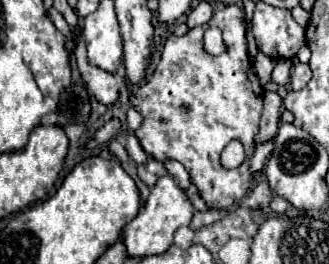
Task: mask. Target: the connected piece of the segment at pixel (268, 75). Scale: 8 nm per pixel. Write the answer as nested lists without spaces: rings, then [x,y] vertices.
[[[258,52],[258,58],[256,58],[256,64],[254,64],[254,70],[256,70],[256,76],[262,84],[262,88],[272,82],[272,70],[274,70],[274,62],[270,58],[266,58],[264,54]]]

